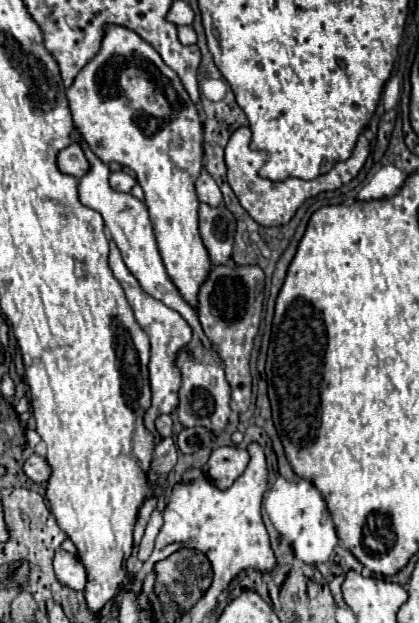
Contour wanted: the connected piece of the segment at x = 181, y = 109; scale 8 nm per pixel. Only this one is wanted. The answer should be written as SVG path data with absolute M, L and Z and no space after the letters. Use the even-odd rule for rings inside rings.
M113 24L105 26L105 38L101 42L99 54L77 74L73 86L67 90L67 100L75 130L81 134L83 142L87 142L93 154L103 164L119 162L121 166L135 170L145 192L145 204L151 214L167 274L179 288L181 296L191 306L197 306L197 288L205 282L205 276L211 268L209 254L197 230L199 200L195 194L195 180L203 168L203 126L199 122L197 104L191 102L179 76L161 60L159 52L149 42L135 32ZM133 72L137 74L135 82L129 80L129 74Z

